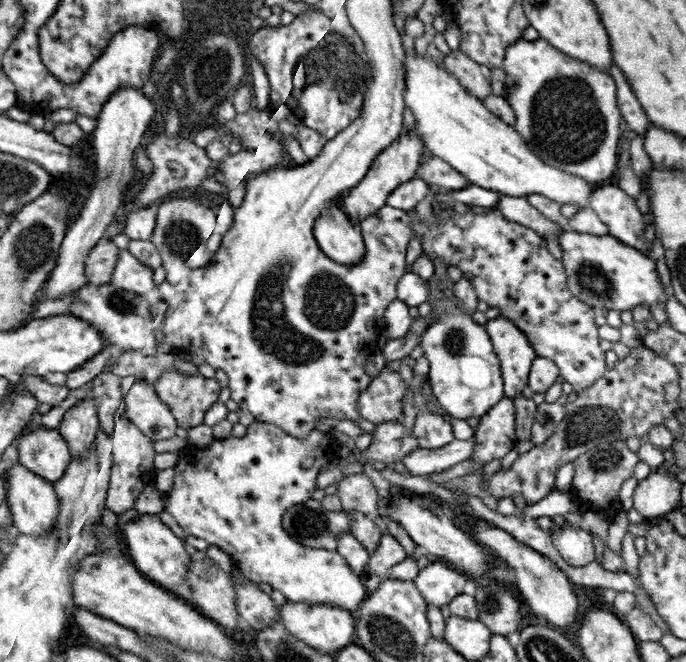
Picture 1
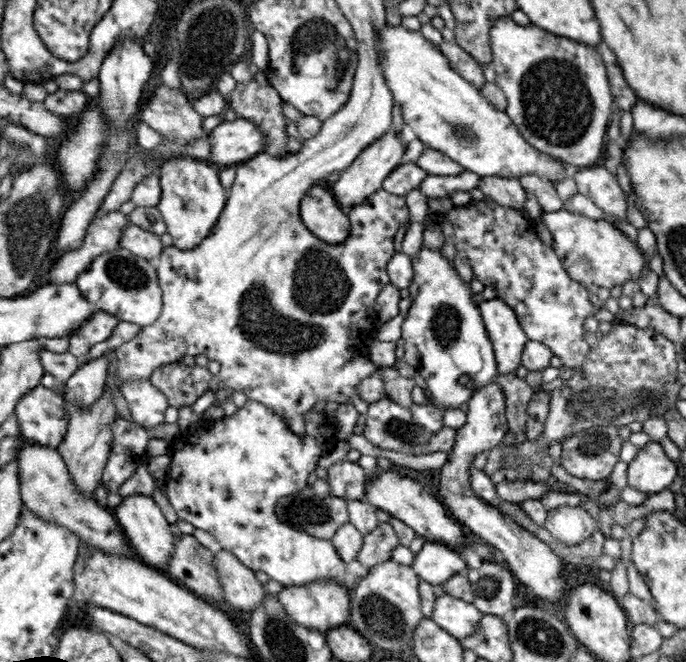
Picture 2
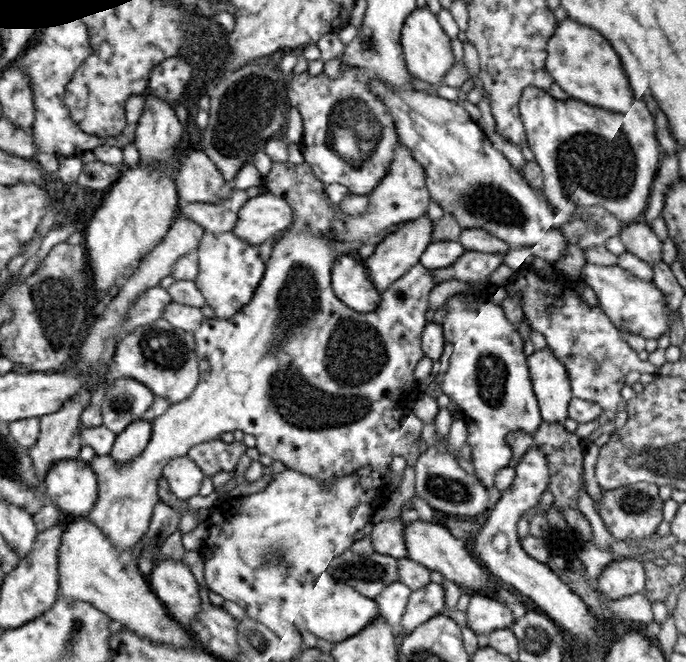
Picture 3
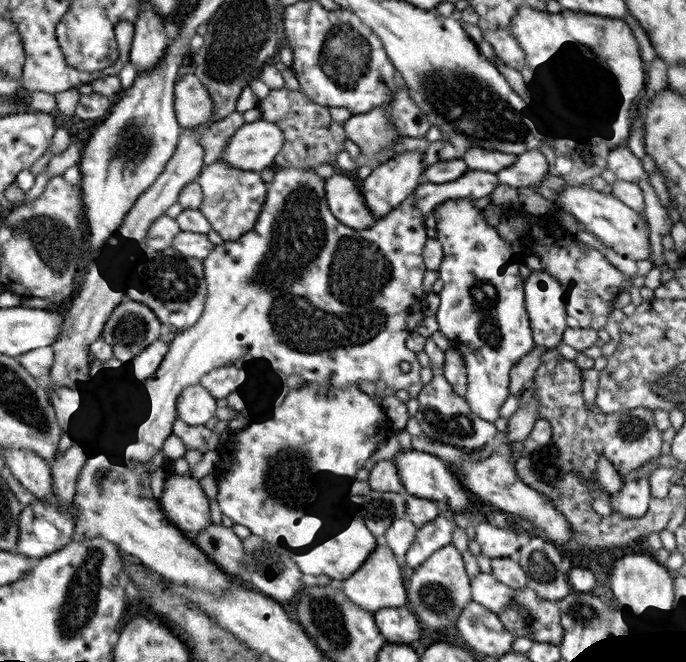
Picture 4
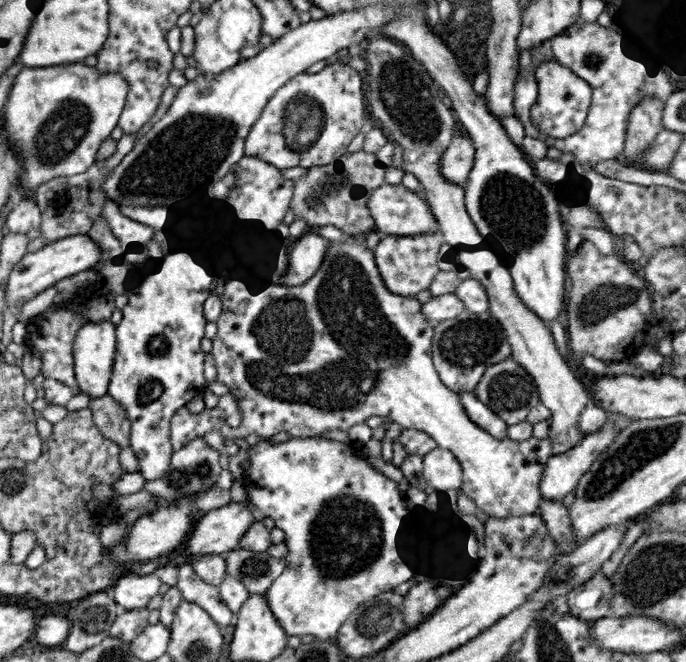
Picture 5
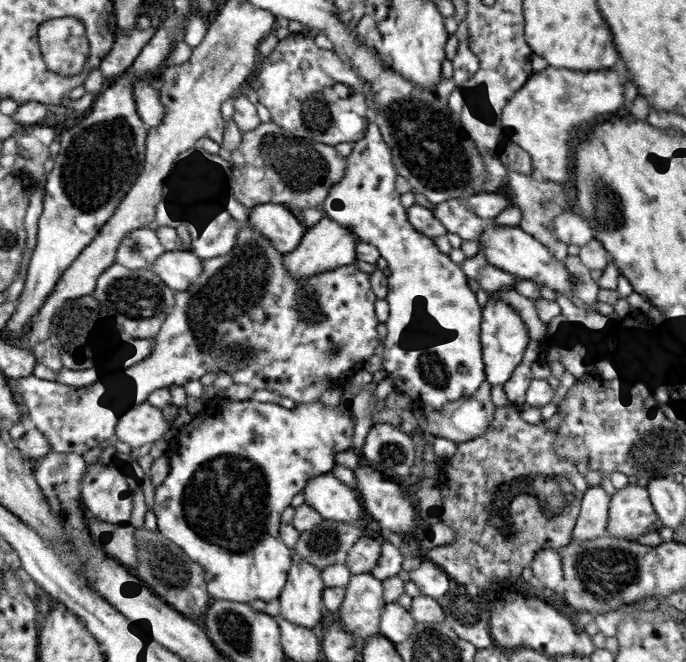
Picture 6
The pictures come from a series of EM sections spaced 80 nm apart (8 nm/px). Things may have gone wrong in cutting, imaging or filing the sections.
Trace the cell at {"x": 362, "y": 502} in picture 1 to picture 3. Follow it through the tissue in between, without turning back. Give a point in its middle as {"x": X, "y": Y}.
{"x": 387, "y": 538}

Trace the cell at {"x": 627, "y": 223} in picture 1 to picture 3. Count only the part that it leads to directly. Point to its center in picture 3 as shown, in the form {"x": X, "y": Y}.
{"x": 639, "y": 240}

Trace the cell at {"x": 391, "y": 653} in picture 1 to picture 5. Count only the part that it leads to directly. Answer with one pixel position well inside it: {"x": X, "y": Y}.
{"x": 195, "y": 641}

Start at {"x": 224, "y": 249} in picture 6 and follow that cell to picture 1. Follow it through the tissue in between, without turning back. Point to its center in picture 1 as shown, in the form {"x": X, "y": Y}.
{"x": 187, "y": 233}

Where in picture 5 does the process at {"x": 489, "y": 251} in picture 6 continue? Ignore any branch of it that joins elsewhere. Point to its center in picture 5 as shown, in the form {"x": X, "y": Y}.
{"x": 65, "y": 258}

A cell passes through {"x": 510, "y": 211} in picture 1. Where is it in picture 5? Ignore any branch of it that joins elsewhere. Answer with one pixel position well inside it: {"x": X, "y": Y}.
{"x": 132, "y": 233}

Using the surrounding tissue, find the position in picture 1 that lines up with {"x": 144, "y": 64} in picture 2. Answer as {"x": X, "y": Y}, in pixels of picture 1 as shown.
{"x": 142, "y": 96}

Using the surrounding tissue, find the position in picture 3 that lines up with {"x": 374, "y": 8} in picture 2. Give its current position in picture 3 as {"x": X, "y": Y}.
{"x": 410, "y": 82}

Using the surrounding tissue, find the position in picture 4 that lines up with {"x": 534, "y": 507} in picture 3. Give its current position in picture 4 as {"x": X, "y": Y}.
{"x": 535, "y": 437}

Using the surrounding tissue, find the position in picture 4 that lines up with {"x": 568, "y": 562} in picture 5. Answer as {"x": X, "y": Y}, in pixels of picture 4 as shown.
{"x": 68, "y": 498}

